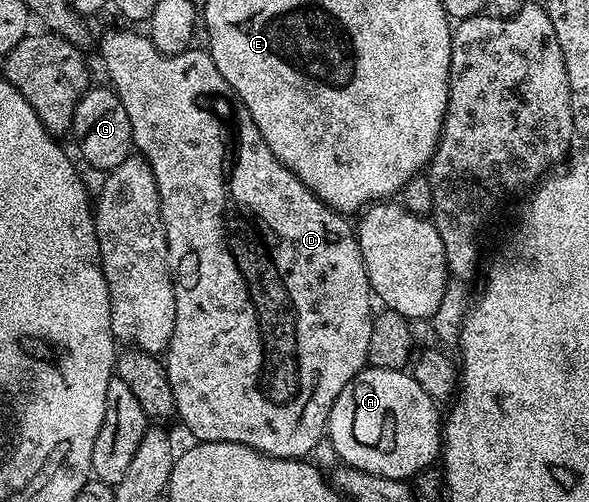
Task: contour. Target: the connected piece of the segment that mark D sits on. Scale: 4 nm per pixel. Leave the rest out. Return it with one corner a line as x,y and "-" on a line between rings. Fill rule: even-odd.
108,30
100,42
100,58
108,73
107,81
122,100
126,116
130,116
132,145
139,157
151,164
158,184
176,309
174,332
166,351
166,369
176,405
175,417
184,421
185,428
193,434
196,442
242,444
272,458
304,460
320,441
325,441
328,417
342,388
346,388
346,384
350,384
350,380
368,366
370,328
374,317
372,285
353,223
348,223
349,219
339,210
325,204
302,180
298,180
298,176
294,176
294,172
290,172
290,168
282,165
274,152
270,152
266,140
262,140
262,132
258,132
258,124
254,124
254,116
250,116
246,104
242,104
234,88
226,84
226,76
218,72
218,64
214,64
212,55
207,49
196,49
189,48
181,54
163,54
154,48
147,33
135,34
132,30

